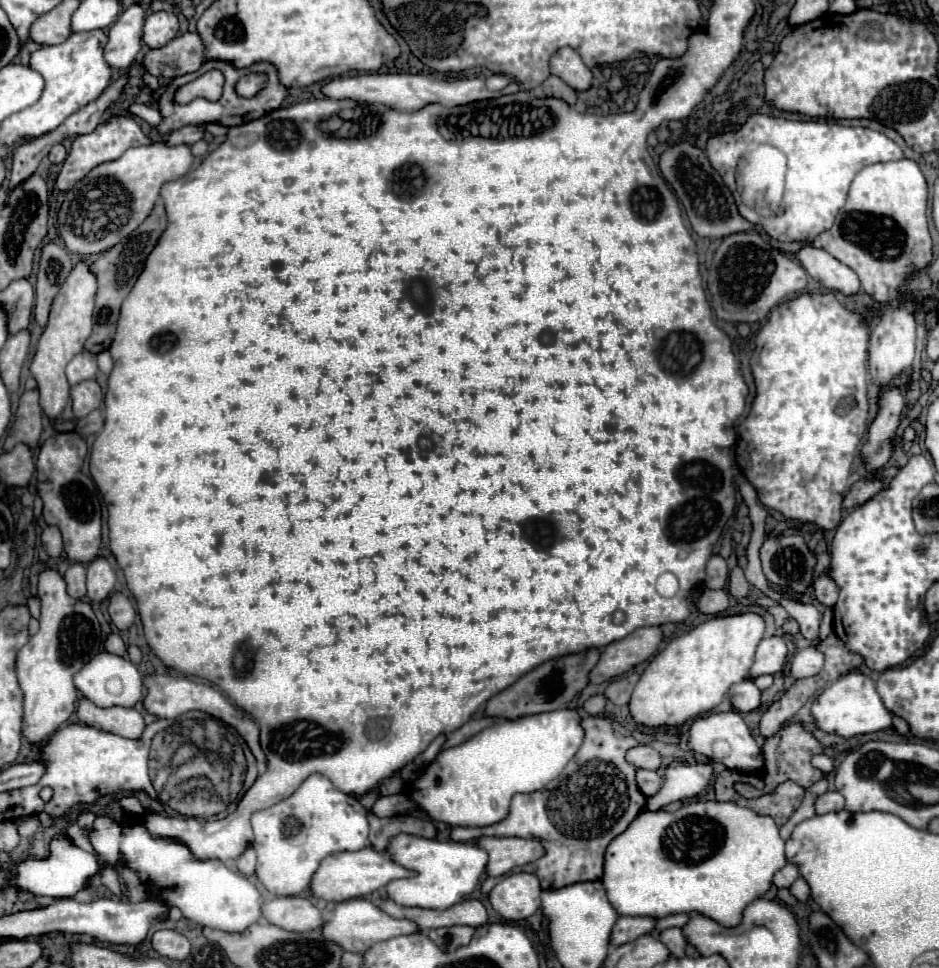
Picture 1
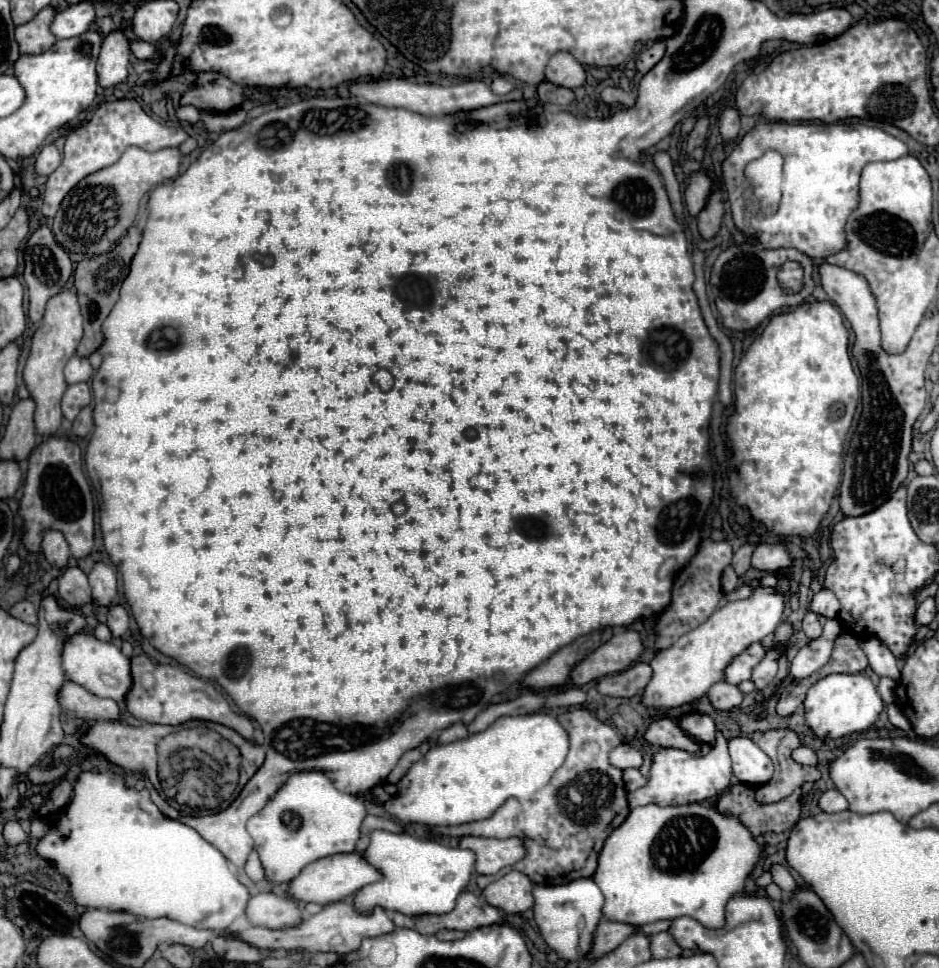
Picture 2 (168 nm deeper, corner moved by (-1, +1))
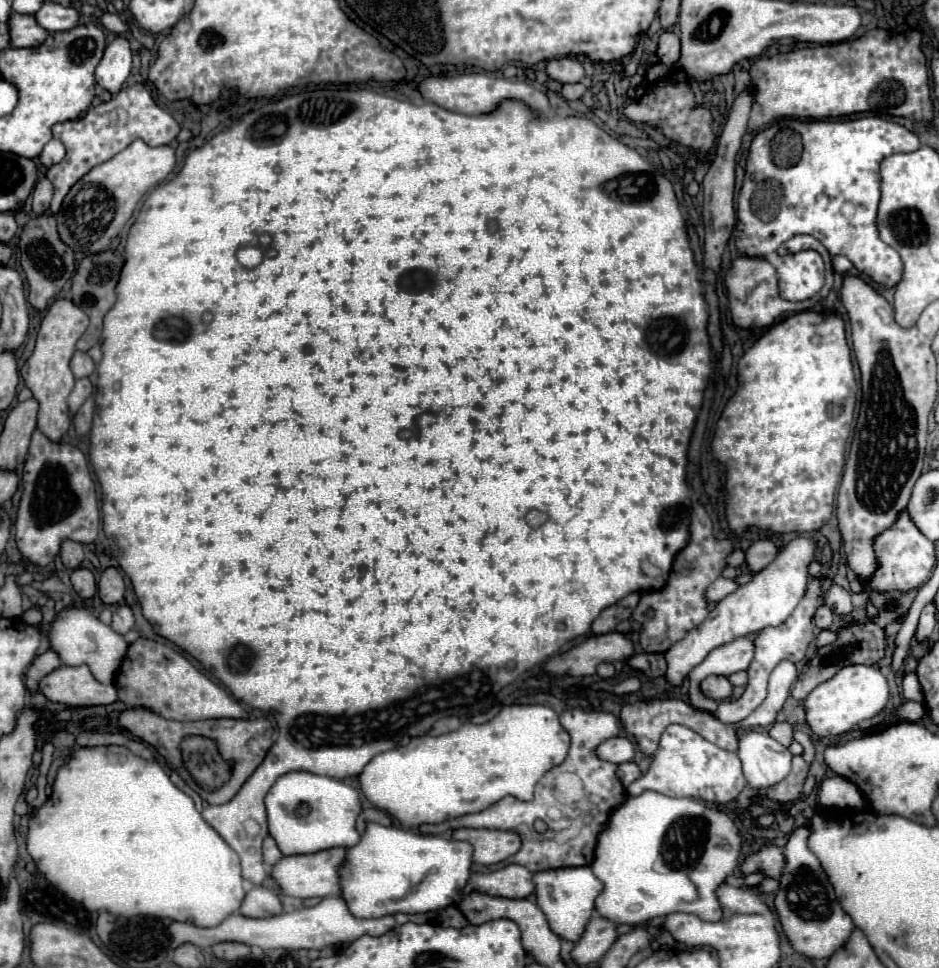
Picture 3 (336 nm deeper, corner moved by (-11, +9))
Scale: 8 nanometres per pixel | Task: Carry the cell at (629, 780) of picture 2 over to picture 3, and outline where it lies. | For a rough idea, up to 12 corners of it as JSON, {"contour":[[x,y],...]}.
{"contour":[[621,763],[617,775],[627,787],[641,777],[637,763]]}

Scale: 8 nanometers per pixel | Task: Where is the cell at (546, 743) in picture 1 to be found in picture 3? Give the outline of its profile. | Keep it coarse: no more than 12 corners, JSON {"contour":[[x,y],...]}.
{"contour":[[545,705],[415,737],[371,759],[365,797],[401,825],[443,823],[563,763]]}

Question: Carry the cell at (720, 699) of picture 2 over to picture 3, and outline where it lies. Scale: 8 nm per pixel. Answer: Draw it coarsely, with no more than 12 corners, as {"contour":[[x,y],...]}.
{"contour":[[711,675],[701,691],[723,701],[731,697],[733,683],[727,677]]}

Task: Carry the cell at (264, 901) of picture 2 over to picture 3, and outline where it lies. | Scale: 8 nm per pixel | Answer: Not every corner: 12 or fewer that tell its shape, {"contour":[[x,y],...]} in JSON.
{"contour":[[253,887],[241,915],[271,917],[283,913],[275,889]]}

